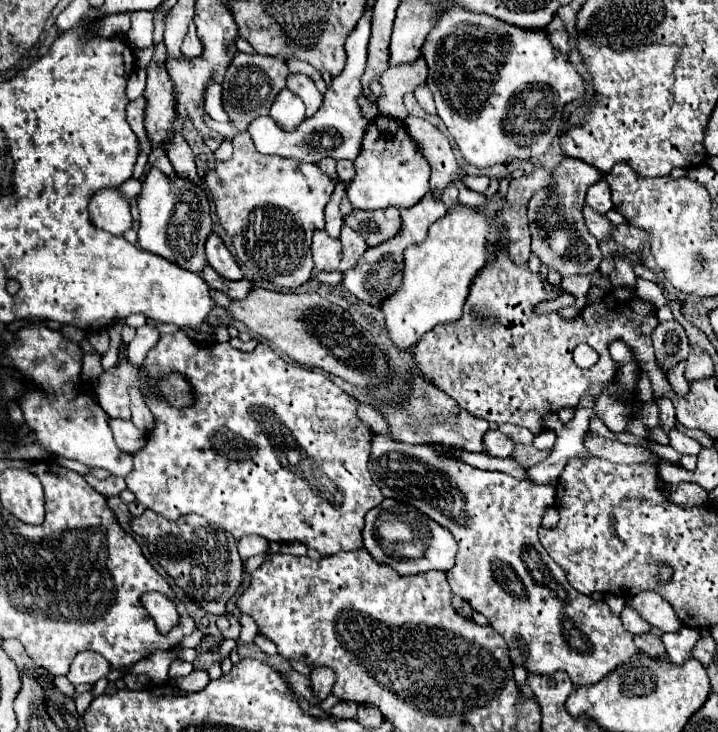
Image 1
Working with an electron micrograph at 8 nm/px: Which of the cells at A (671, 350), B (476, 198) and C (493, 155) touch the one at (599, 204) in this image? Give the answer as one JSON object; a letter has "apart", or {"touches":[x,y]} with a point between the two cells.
{"A":"apart","B":"apart","C":"apart"}

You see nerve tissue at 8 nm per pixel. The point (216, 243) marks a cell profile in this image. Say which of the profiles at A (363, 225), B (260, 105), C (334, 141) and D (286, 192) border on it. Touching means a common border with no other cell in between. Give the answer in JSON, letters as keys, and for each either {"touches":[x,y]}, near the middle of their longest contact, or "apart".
{"A":"apart","B":"apart","C":"apart","D":{"touches":[239,266]}}

